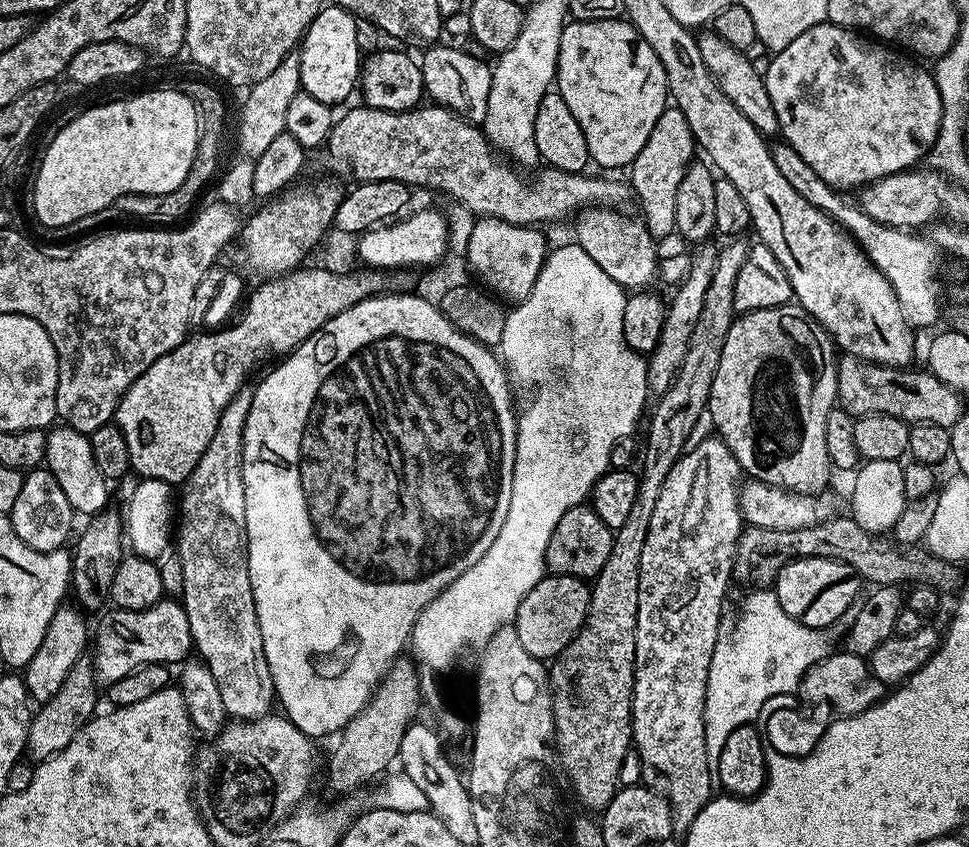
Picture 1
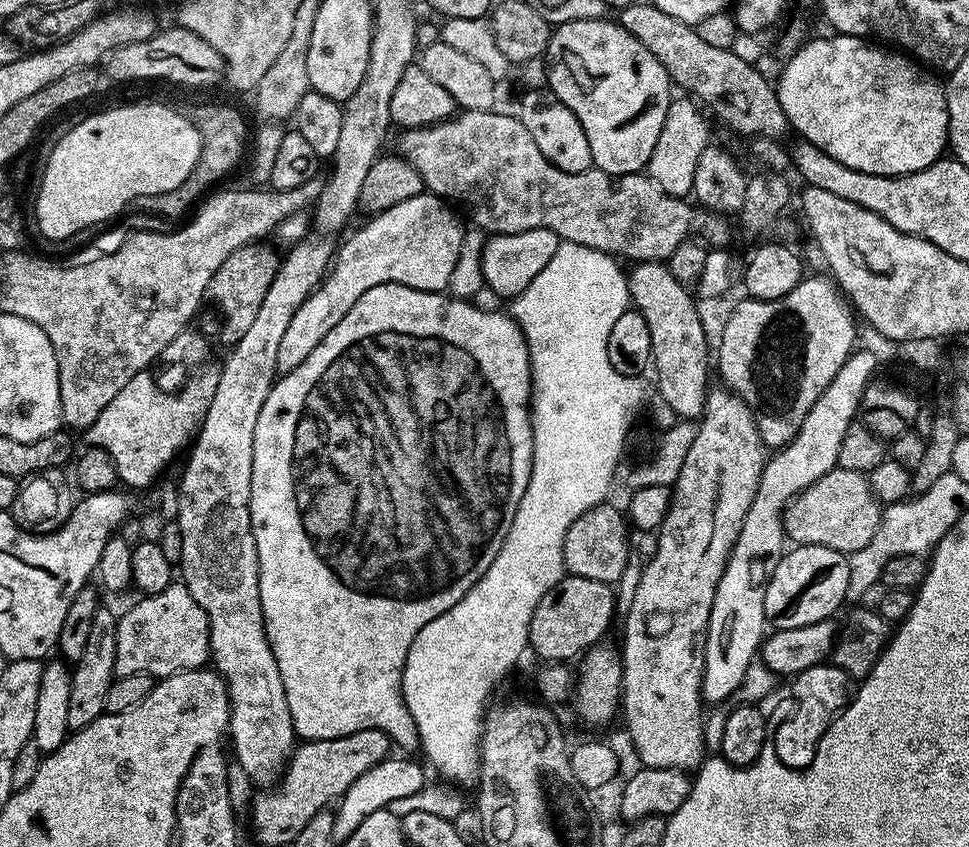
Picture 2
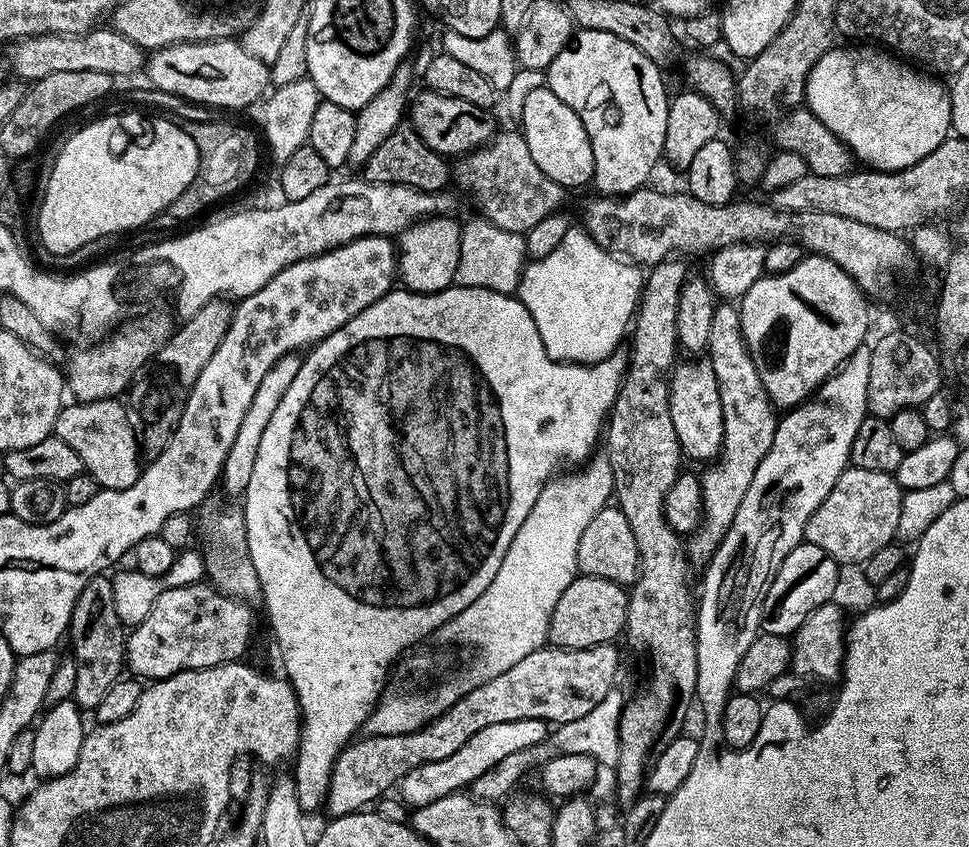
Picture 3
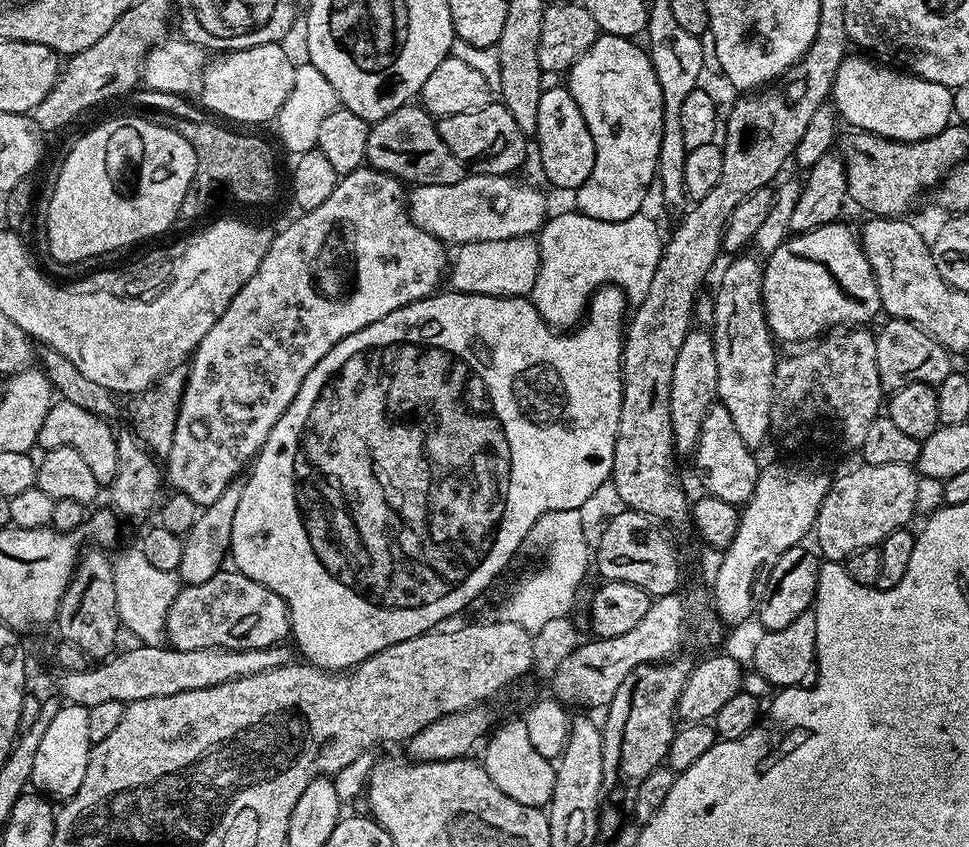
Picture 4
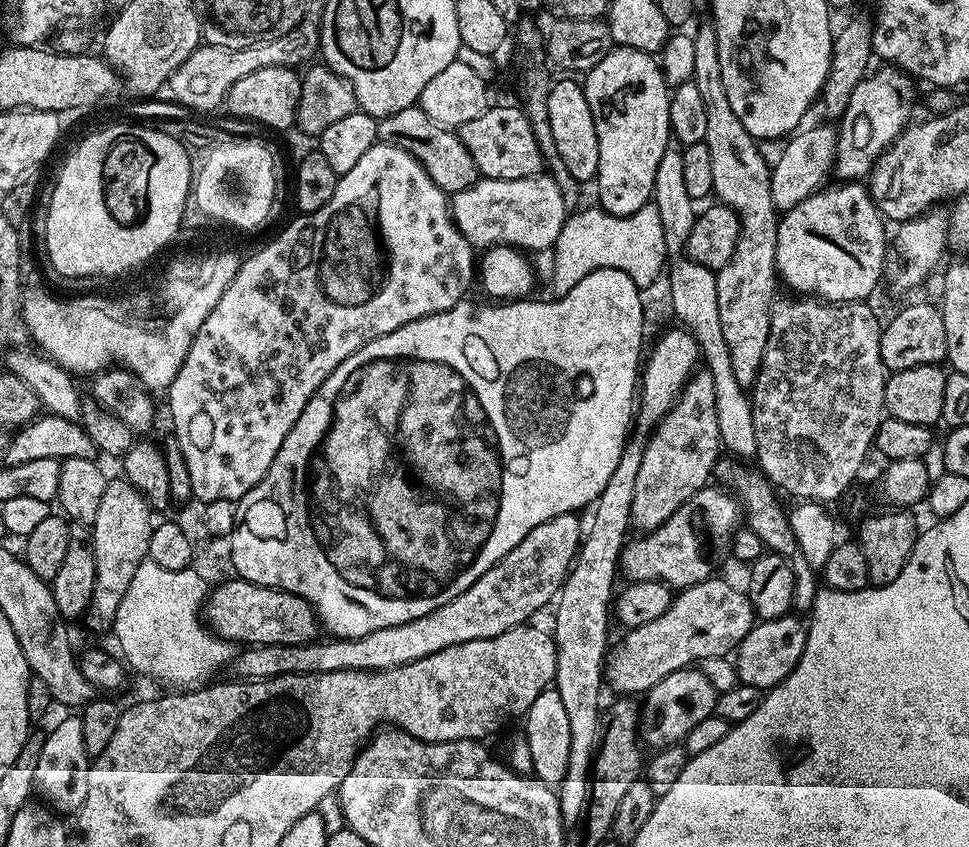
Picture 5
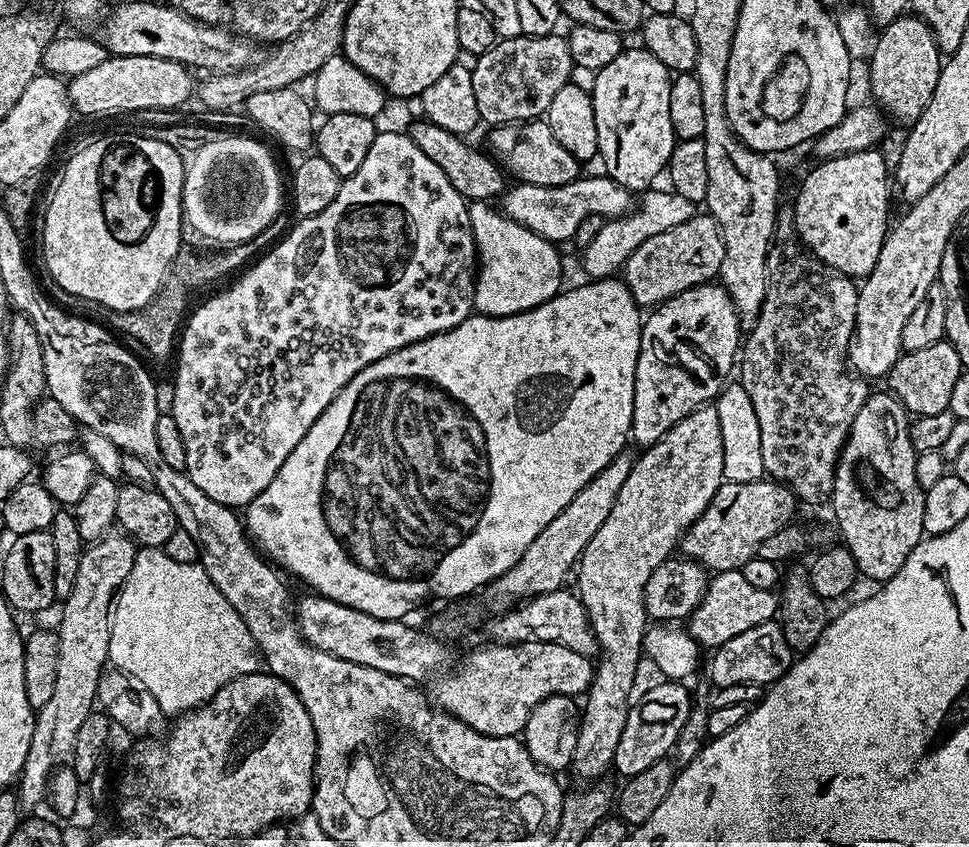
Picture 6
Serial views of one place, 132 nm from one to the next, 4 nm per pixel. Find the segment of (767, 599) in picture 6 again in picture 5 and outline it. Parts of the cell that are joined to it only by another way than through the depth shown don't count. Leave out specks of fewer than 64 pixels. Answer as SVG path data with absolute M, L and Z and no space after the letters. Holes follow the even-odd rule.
M709 578L689 588L679 589L673 595L672 605L666 610L666 614L654 618L654 622L646 622L646 626L629 628L623 633L620 645L617 648L615 645L611 649L606 660L606 684L609 689L612 687L616 694L636 694L632 692L647 694L655 684L662 682L662 678L678 670L699 665L706 658L718 658L735 653L742 638L750 634L752 625L757 623L758 617L752 600L743 587L735 588L724 580L716 579Z

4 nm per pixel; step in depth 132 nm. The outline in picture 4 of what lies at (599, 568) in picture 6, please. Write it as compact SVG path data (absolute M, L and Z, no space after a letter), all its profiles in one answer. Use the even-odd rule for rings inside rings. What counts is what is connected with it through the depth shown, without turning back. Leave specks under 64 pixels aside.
M711 331L688 332L678 350L678 358L674 362L674 378L670 382L670 426L677 457L691 457L696 450L703 420L716 400L717 386L718 358L714 358Z

